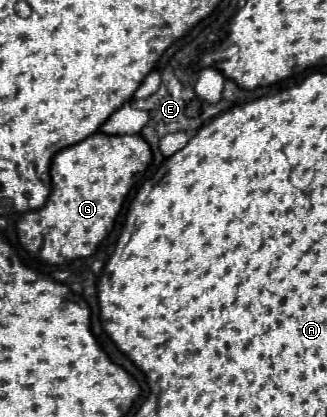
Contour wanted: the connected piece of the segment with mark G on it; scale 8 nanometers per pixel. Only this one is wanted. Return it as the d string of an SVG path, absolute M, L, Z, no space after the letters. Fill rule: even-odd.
M93 133L77 145L61 149L51 161L51 185L53 191L41 209L27 211L17 221L17 235L23 249L47 265L65 265L73 259L91 257L99 243L107 237L113 221L129 193L129 189L139 181L151 163L151 149L141 135L105 135Z

